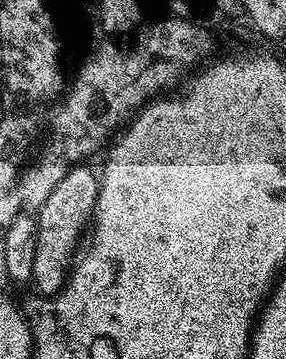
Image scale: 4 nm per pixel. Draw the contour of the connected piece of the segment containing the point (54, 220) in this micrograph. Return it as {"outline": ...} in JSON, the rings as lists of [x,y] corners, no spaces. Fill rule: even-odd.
{"outline":[[[90,168],[80,177],[65,175],[41,203],[36,219],[36,246],[34,247],[34,267],[32,268],[33,286],[37,285],[44,293],[55,295],[64,287],[74,265],[74,258],[81,248],[80,236],[93,224],[96,200],[100,194],[97,174]],[[85,228],[85,229],[84,229]],[[77,248],[77,249],[76,249]]]}

